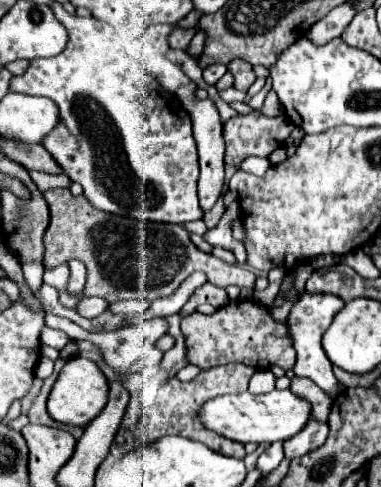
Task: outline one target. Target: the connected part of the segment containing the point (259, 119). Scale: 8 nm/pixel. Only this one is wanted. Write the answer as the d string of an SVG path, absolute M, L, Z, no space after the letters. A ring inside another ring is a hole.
M249 112L249 114L243 114L243 116L237 114L229 122L225 122L225 126L223 126L223 136L225 136L225 144L227 144L225 164L239 166L249 156L267 158L273 150L277 150L285 144L285 140L291 136L293 130L295 130L295 124L291 124L287 120L287 116L267 118L261 112Z

